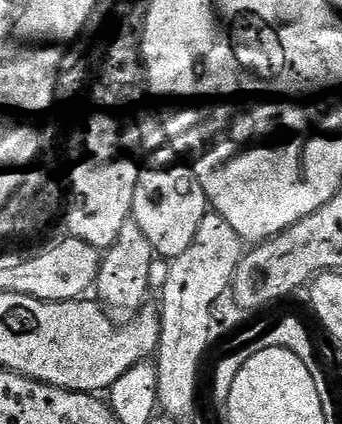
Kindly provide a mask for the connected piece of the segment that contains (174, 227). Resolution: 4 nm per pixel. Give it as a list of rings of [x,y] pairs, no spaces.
[[[160,154],[153,155],[149,159],[152,161],[141,167],[138,186],[134,186],[131,219],[138,222],[138,230],[146,234],[157,257],[170,262],[194,242],[194,234],[198,234],[198,226],[202,226],[202,218],[210,210],[210,205],[191,167],[164,158]]]

